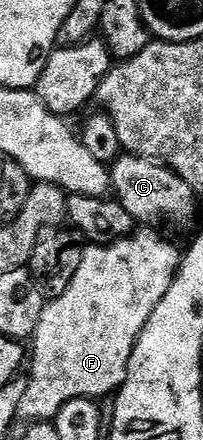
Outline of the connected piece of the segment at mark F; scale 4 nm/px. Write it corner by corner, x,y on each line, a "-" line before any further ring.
145,225
134,230
133,234
111,243
86,246
83,261
79,261
79,269
75,272
75,277
71,277
71,285
63,289
59,298
46,302
43,317
39,317
37,331
31,337
33,368
27,372
27,393
23,393
17,414
22,424
56,420
67,401
100,401
105,395
120,391
125,384
135,345
151,313
155,313
155,305
167,297
167,289
171,289
183,258
182,248
177,248
157,231
160,230

